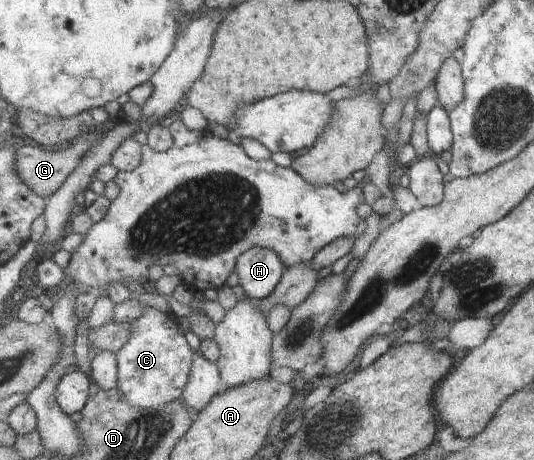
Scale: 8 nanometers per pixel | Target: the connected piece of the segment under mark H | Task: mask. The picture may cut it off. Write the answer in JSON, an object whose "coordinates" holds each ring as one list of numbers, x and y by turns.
{"coordinates":[[255,247,237,258,239,284,247,296,258,301,273,294,285,271,281,255,268,248]]}

